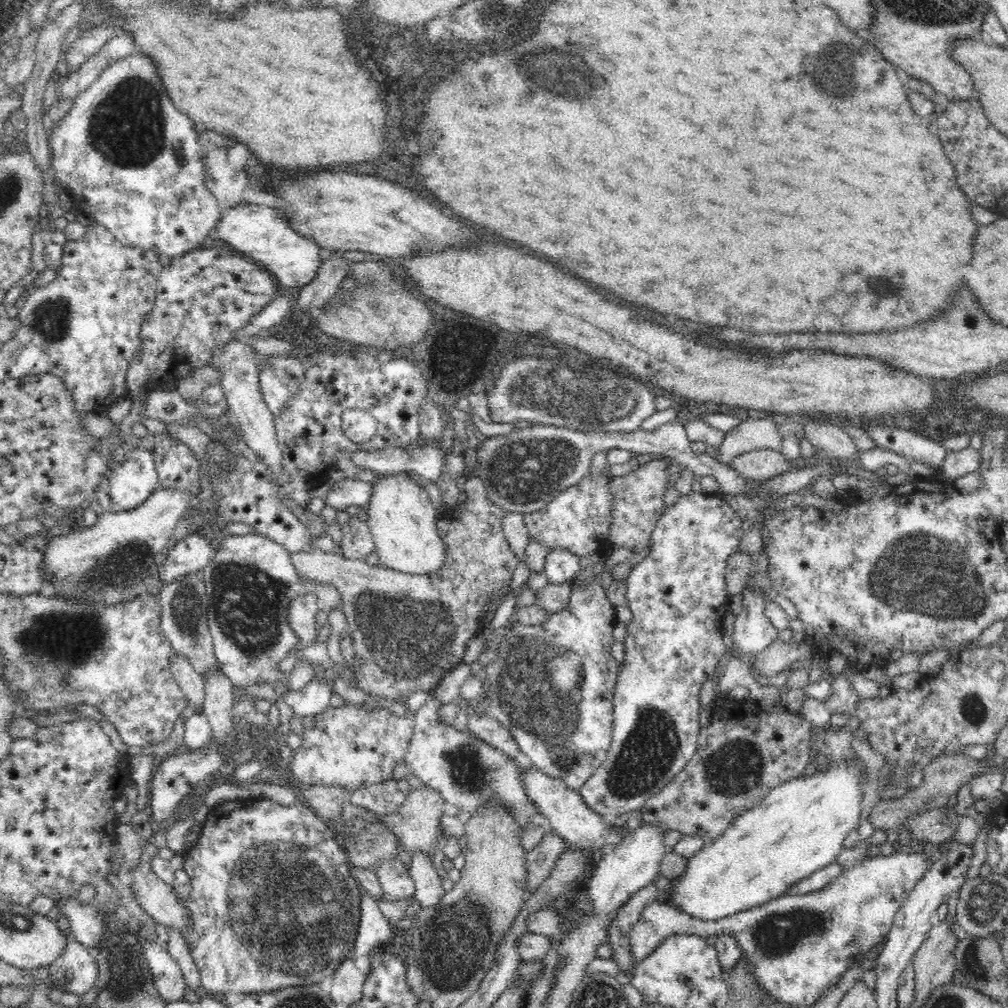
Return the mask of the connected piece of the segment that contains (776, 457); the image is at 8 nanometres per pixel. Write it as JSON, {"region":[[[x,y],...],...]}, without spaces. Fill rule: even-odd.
{"region":[[[769,448],[739,454],[729,465],[740,476],[754,482],[765,481],[790,470],[790,464],[785,456],[781,452]]]}

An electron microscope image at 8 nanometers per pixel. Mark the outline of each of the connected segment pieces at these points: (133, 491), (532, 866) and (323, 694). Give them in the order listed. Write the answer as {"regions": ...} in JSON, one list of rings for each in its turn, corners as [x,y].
{"regions":[[[[143,445],[113,446],[109,449],[110,472],[107,473],[107,492],[110,496],[113,509],[116,511],[130,511],[141,506],[157,489],[159,474],[152,453]]],[[[546,832],[537,847],[525,852],[526,890],[532,894],[550,876],[556,860],[564,853],[566,841],[554,832]]],[[[317,677],[301,691],[282,690],[278,691],[278,696],[294,710],[298,718],[315,717],[330,706],[330,698],[333,694],[331,682]]]]}

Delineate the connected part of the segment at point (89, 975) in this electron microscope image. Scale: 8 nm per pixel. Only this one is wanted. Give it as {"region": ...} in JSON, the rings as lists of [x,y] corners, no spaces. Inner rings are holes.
{"region":[[[73,938],[49,970],[53,987],[80,996],[96,986],[99,974],[99,966],[89,949]]]}

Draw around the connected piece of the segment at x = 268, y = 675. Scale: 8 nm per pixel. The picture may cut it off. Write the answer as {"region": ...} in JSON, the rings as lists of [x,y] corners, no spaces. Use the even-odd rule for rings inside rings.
{"region":[[[260,534],[246,536],[230,536],[226,538],[216,554],[215,560],[204,570],[203,583],[208,598],[208,625],[213,637],[213,649],[223,673],[232,681],[233,688],[254,686],[254,684],[281,684],[287,682],[287,676],[280,672],[280,662],[286,656],[298,656],[294,651],[300,640],[289,626],[288,606],[296,596],[304,596],[314,592],[317,596],[319,609],[327,613],[343,602],[335,586],[328,583],[314,583],[300,579],[293,566],[291,555],[276,541]]]}

